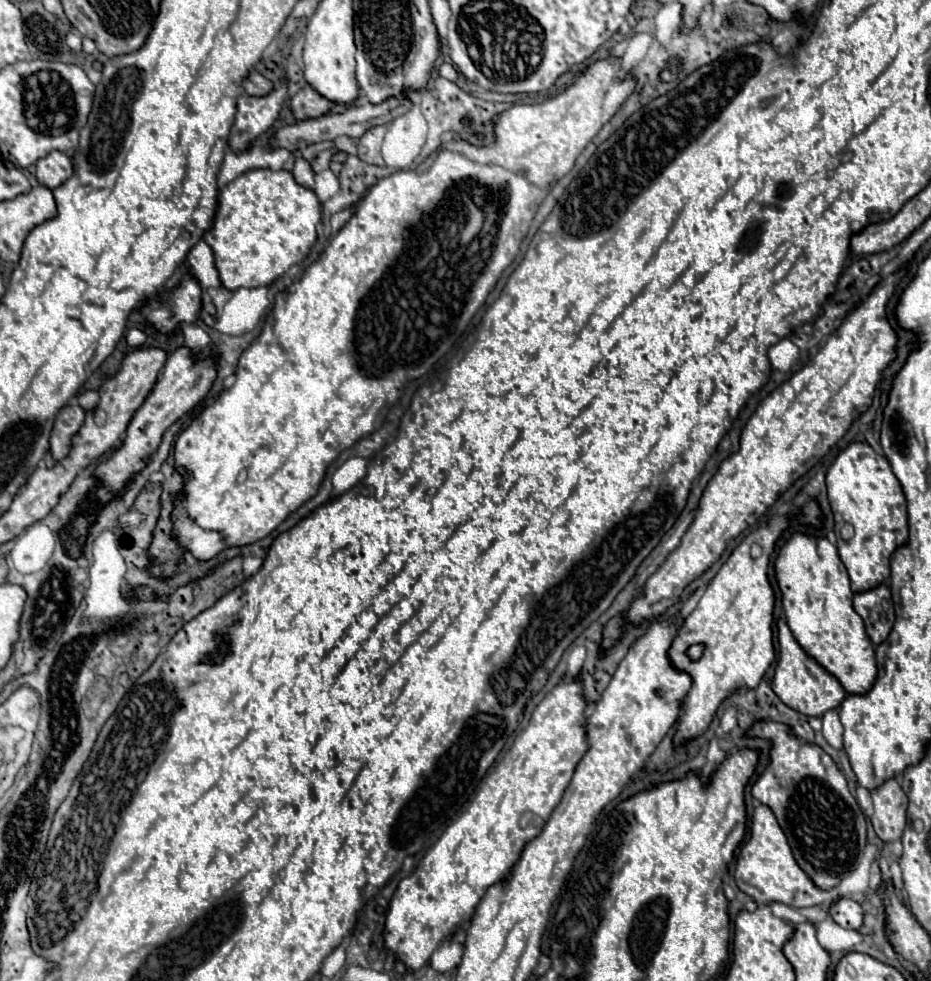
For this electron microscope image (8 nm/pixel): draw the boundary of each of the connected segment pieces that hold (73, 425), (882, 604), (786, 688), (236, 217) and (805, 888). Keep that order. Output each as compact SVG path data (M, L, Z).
M66 406L64 410L60 410L50 436L50 452L56 462L68 456L72 438L78 434L80 426L84 424L84 416L86 414L80 406Z
M888 584L854 594L854 610L864 618L866 632L874 644L884 642L894 626L894 604Z
M784 618L778 620L778 640L780 640L780 660L776 664L776 674L772 680L772 690L778 694L778 698L790 708L810 716L822 716L826 710L838 708L842 698L846 698L846 690L842 688L836 676L826 672L810 654L804 652L804 648L792 636Z
M248 170L244 172L242 176L238 176L234 182L230 182L224 190L220 190L220 196L218 196L218 210L216 210L216 216L214 216L214 226L210 228L208 234L204 234L204 242L212 248L214 252L214 264L216 264L216 270L218 270L218 276L220 276L220 282L224 288L228 290L238 290L242 286L246 288L258 288L258 286L270 286L274 280L278 280L280 276L284 276L288 272L290 266L294 264L300 264L302 258L308 254L308 250L312 248L312 244L316 242L316 226L320 222L320 202L316 198L316 194L312 190L306 190L304 186L298 186L294 176L286 170Z
M758 804L754 808L752 826L750 826L750 838L740 848L740 854L736 858L736 870L734 870L736 886L752 896L758 904L770 904L770 902L784 902L794 908L802 906L818 906L838 896L838 888L832 890L818 890L810 878L802 872L802 868L796 864L792 850L786 842L786 836L782 828L778 826L772 810L764 804Z

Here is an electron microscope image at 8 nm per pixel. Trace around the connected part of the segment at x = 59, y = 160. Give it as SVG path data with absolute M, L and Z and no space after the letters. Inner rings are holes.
M50 152L46 158L36 162L36 178L42 186L54 190L72 176L72 162L62 152Z

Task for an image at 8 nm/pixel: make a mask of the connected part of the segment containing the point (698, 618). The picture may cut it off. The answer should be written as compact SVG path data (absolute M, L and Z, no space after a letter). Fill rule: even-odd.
M776 516L748 534L708 584L694 612L688 614L684 624L678 628L678 634L668 650L668 658L676 670L690 674L692 686L682 702L682 714L678 718L676 734L672 736L674 746L684 746L702 736L714 720L718 706L742 688L756 688L764 672L774 662L774 592L766 572L774 544L786 526L788 516ZM692 644L704 644L700 660L690 660L686 654Z

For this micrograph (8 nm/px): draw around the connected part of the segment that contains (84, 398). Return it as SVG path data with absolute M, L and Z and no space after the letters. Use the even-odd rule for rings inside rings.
M94 390L82 392L82 394L78 396L78 404L80 404L84 410L94 410L96 404L98 404L98 400L100 400L100 396L98 396L98 392L94 392Z

